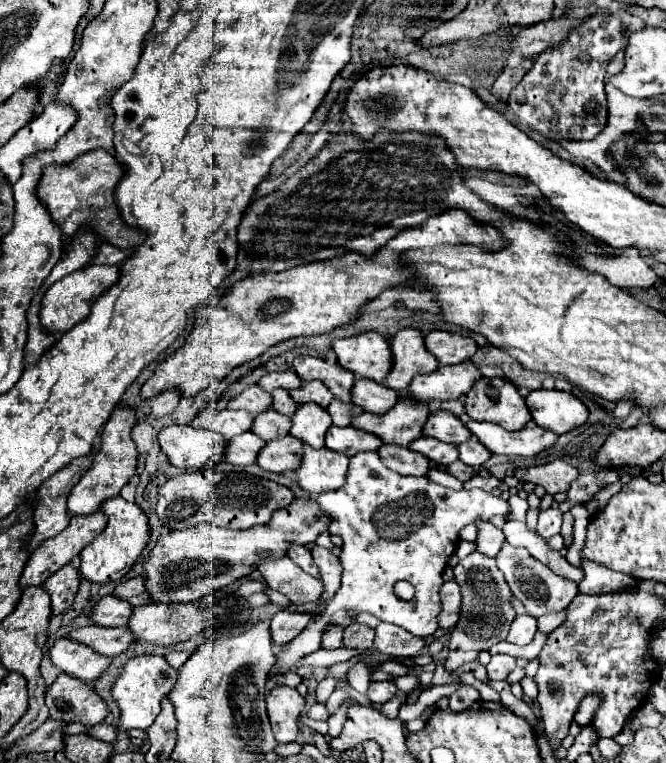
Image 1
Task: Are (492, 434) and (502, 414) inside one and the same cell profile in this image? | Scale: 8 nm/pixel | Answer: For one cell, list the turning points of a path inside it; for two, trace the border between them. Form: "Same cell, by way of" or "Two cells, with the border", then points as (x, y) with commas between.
Two cells, with the border (473, 420), (495, 423), (501, 425), (502, 427), (504, 427), (504, 429), (510, 431), (519, 431), (520, 429), (523, 429), (525, 426), (530, 424)

